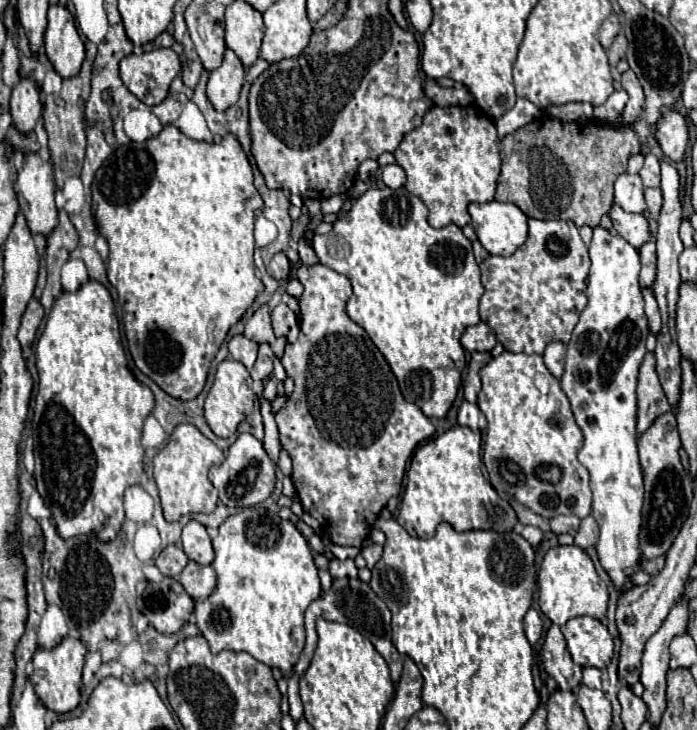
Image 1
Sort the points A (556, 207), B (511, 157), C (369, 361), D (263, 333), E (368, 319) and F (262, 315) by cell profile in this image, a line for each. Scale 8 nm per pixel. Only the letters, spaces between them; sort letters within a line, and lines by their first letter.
A B
C
D F
E

